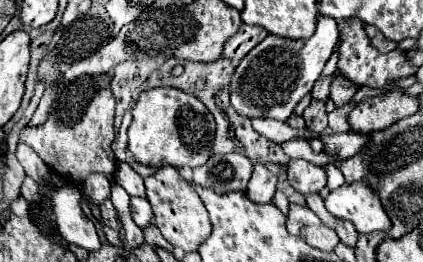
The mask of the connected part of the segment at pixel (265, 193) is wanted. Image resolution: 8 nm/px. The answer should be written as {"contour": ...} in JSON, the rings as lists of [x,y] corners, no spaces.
{"contour":[[[254,166],[246,192],[248,192],[248,198],[252,198],[256,204],[270,202],[276,192],[276,176],[270,174],[264,166]]]}

